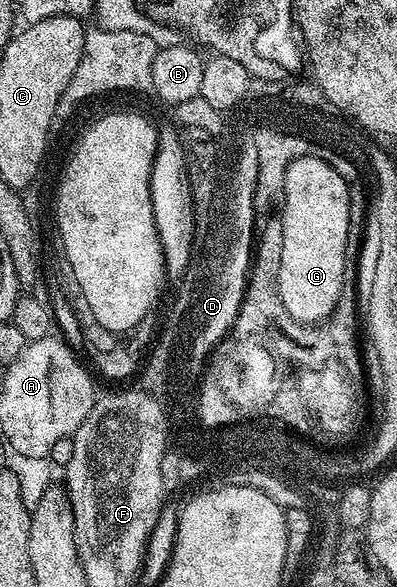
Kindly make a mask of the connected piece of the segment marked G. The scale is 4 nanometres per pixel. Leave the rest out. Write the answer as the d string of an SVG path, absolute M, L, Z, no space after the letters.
M294 158L289 163L284 175L284 197L281 204L281 212L283 211L283 229L281 225L281 234L277 239L277 288L279 290L279 298L281 299L281 303L285 303L285 311L289 311L289 315L293 315L293 319L297 319L302 325L315 325L316 323L326 322L334 314L336 307L339 306L339 296L343 290L343 276L345 275L345 243L346 236L349 235L350 187L347 180L343 178L342 173L338 173L329 163L323 162L319 158Z

